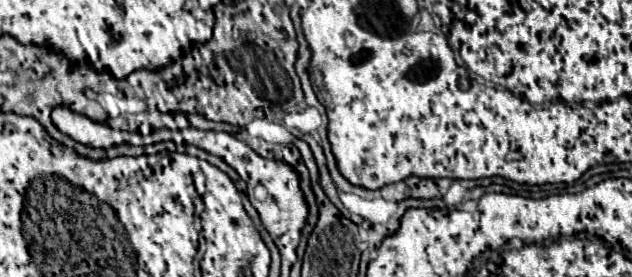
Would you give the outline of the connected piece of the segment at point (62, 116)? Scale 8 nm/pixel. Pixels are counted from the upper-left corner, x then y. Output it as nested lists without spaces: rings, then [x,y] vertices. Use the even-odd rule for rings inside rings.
[[[56,107],[56,111],[52,111],[52,123],[74,141],[94,149],[110,149],[112,145],[122,145],[122,143],[140,145],[140,133],[114,131],[108,125],[94,123],[84,115],[68,111],[66,107]]]

